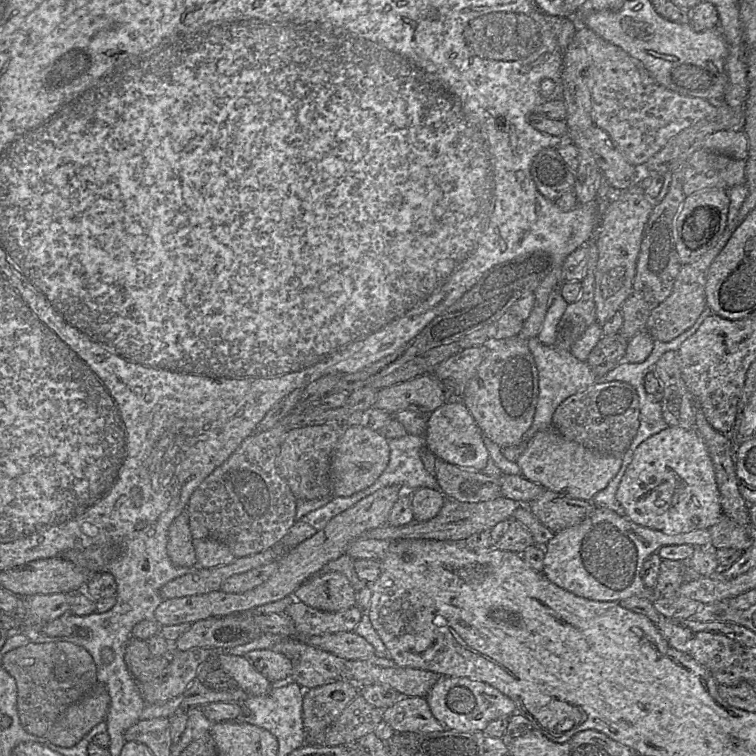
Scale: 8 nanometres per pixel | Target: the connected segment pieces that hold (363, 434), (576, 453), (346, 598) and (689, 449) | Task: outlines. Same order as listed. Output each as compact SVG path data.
M345 426L332 455L332 494L335 497L346 497L369 487L386 469L389 459L388 439L379 431L362 426Z
M549 428L547 430L539 431L534 435L516 463L518 464L523 477L541 485L544 489L563 493L571 498L592 501L594 496L598 492L604 490L609 482L617 475L621 468L622 461L623 455L599 454L576 442L565 439L553 428Z
M329 571L310 577L296 589L293 598L321 611L338 612L357 605L356 594L343 573Z
M668 427L636 449L619 484L616 498L632 522L666 534L709 529L723 514L715 471L695 429Z

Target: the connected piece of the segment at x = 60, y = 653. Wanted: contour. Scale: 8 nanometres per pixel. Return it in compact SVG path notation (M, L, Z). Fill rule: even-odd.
M31 641L7 652L2 665L17 684L20 723L26 732L38 737L46 737L62 713L98 683L92 655L84 647L67 641Z

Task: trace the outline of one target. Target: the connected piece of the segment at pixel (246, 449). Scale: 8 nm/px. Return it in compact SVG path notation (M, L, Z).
M282 424L267 431L255 431L191 495L186 509L193 540L210 539L226 545L237 558L260 553L279 545L297 521L297 499L277 469L277 457L287 429Z

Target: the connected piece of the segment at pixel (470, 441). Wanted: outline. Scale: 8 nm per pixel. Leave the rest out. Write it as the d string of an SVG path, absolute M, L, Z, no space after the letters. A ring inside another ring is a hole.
M464 402L445 403L430 413L423 437L425 446L438 458L450 464L483 471L490 458L483 434Z

